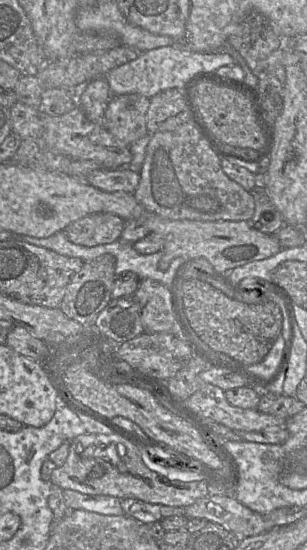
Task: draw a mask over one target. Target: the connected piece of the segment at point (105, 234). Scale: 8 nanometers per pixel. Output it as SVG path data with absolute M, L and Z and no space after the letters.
M96 213L69 224L64 231L74 244L94 247L118 240L125 226L125 220L112 213Z

